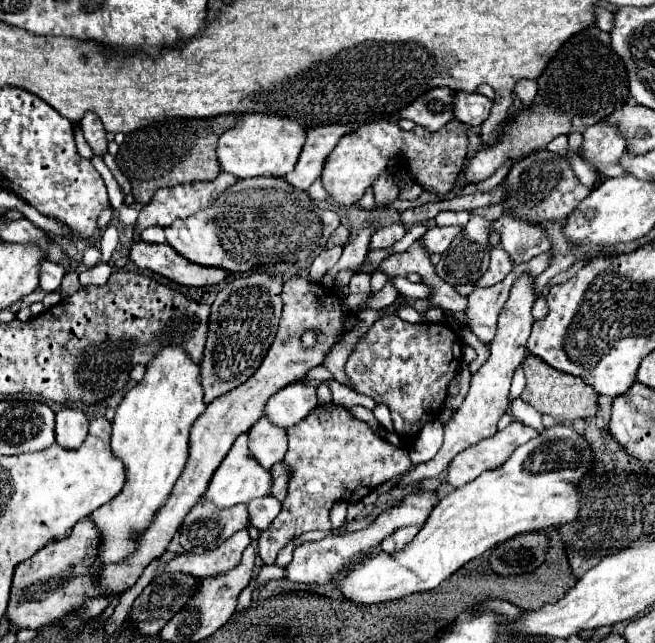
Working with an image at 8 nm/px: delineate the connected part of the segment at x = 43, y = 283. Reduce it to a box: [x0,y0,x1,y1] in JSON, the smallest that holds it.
[39,260,65,292]

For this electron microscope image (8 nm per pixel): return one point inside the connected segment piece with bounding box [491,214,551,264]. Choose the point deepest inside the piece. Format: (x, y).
(521, 241)

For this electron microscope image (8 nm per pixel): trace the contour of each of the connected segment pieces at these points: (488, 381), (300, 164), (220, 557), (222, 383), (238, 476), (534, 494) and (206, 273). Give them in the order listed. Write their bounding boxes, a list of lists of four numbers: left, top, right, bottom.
[[397,278,535,490],[283,124,359,190],[167,530,251,576],[201,274,281,402],[203,434,271,508],[339,424,591,604],[131,242,229,288]]

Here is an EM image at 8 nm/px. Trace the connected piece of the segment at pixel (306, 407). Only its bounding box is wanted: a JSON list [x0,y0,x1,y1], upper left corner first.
[265,382,317,428]

